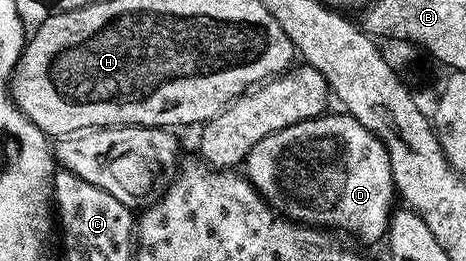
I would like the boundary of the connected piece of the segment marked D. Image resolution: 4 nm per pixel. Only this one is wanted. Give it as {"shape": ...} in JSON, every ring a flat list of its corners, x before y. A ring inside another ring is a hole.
{"shape":[[348,113,316,115,314,119,299,121,279,129,247,153,243,162,243,174,249,184,258,191,274,211,295,223,308,223,311,227,350,231,365,243,377,243,386,238,391,212,395,204,395,188,391,177,391,163,385,146,355,117]]}

